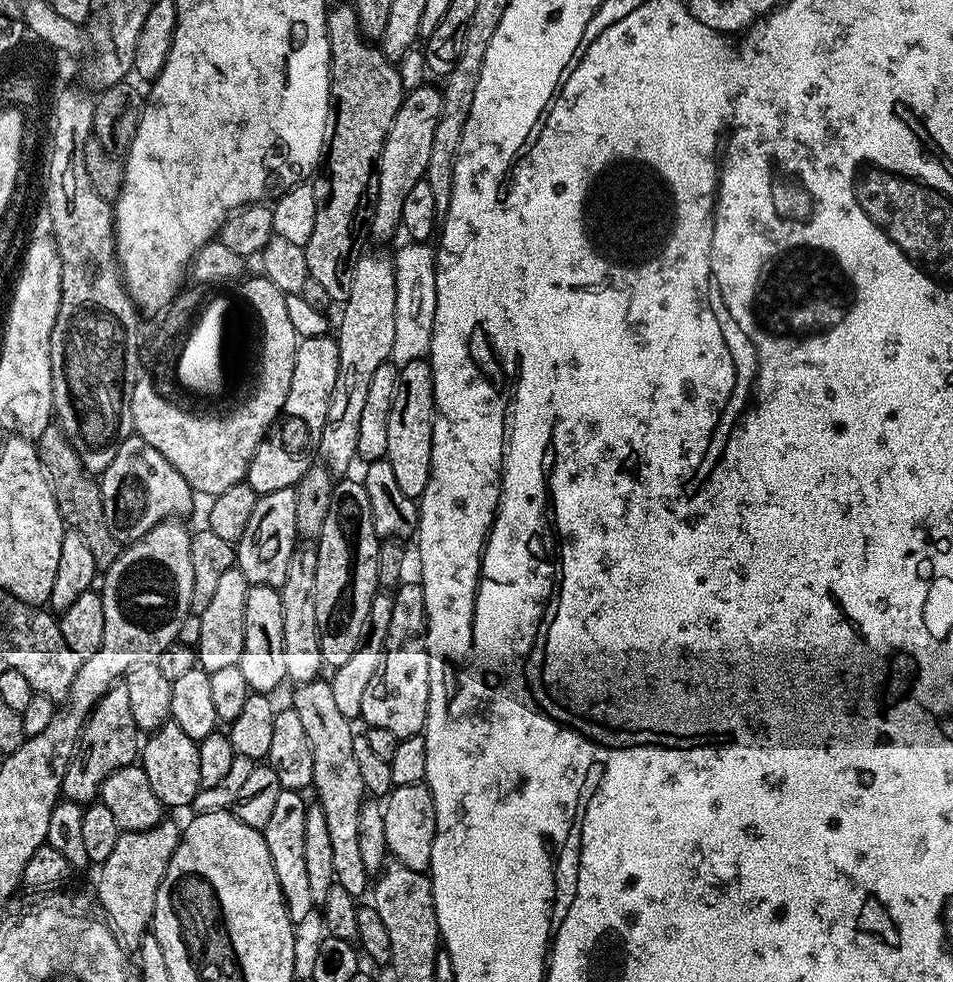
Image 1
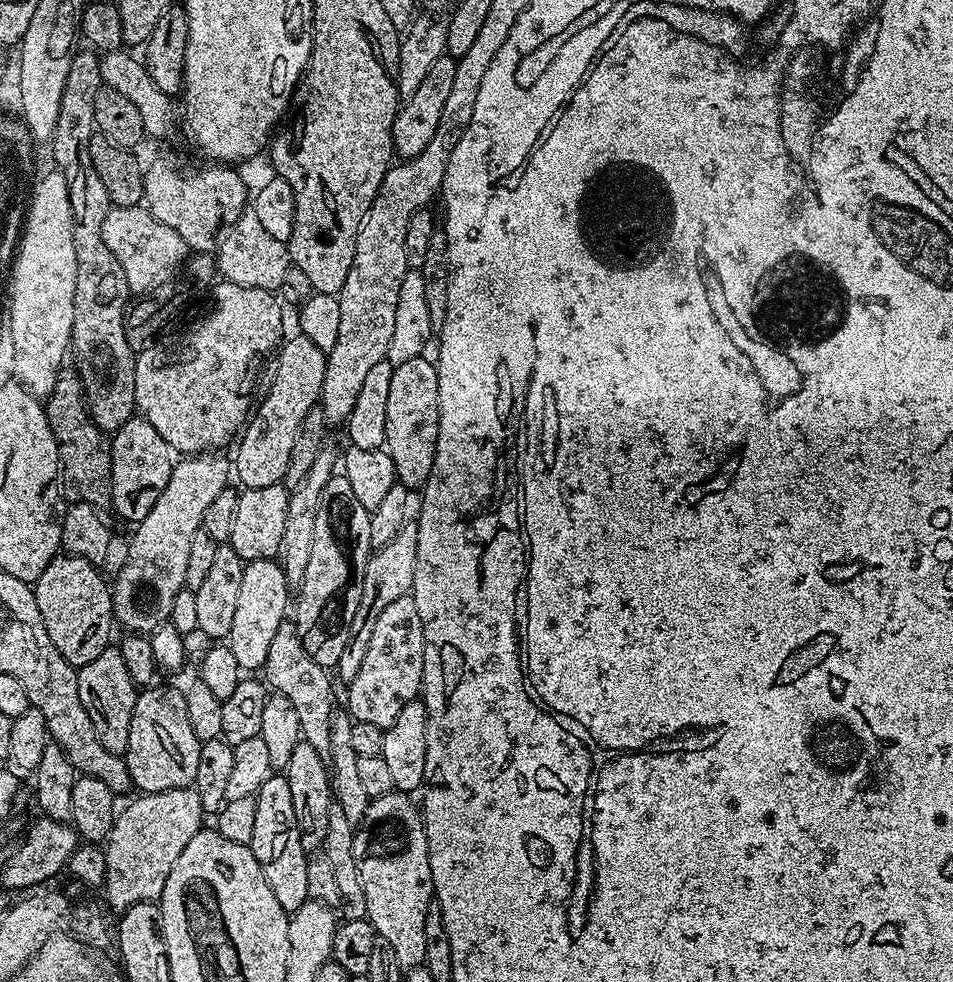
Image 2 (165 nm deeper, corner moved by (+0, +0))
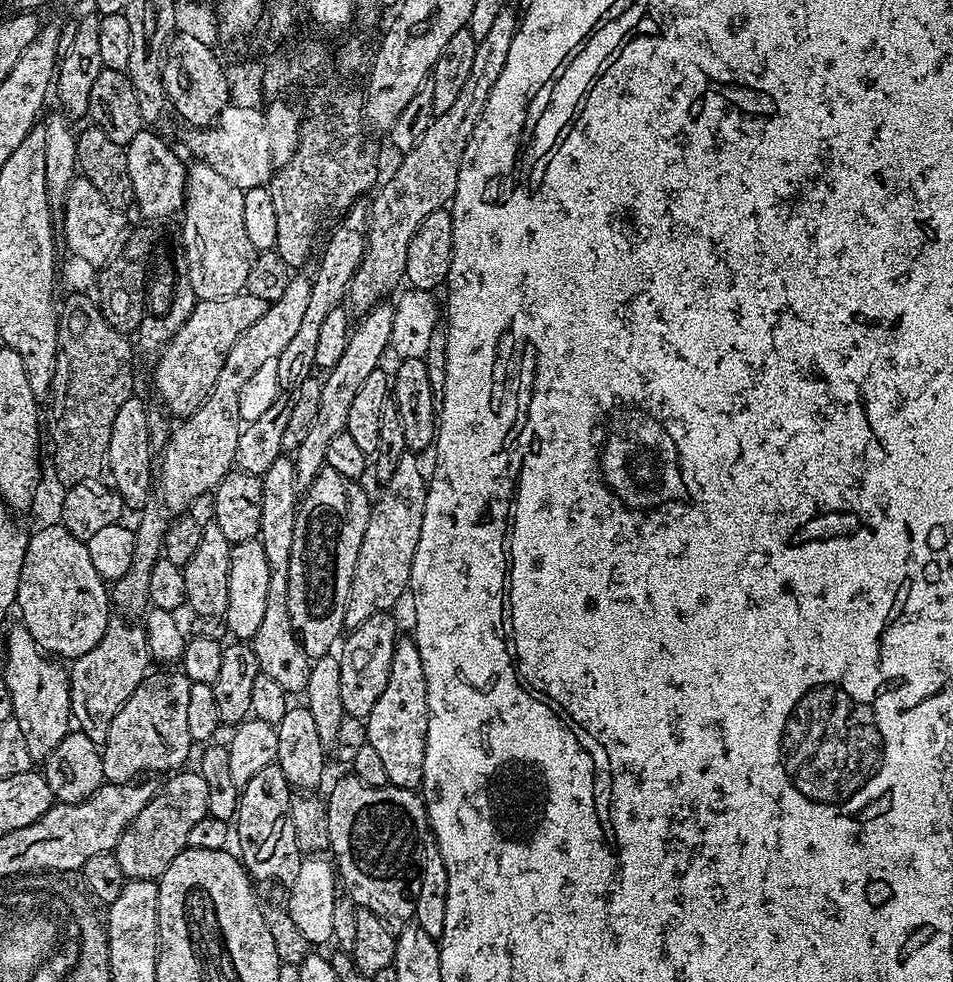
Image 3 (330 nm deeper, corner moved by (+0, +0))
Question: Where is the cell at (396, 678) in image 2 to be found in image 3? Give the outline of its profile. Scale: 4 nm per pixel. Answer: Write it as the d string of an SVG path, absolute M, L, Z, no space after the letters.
M379 612L374 618L366 618L362 626L351 629L339 649L342 666L342 706L345 716L366 718L370 710L382 698L392 673L392 663L396 657L396 620L392 612Z

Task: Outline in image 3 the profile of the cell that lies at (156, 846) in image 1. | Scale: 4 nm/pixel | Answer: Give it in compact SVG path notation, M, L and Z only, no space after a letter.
M180 770L169 775L164 788L162 784L152 800L142 806L142 814L126 826L114 850L125 878L159 881L160 876L166 874L166 866L170 866L181 850L188 847L186 838L190 835L190 829L208 815L206 781L199 771L188 771Z

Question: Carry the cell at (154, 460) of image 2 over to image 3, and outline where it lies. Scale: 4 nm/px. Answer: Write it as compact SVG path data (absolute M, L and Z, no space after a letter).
M134 394L122 406L118 406L118 414L114 418L114 430L110 430L110 446L108 447L108 463L106 465L107 475L112 475L110 479L111 487L116 489L116 493L124 499L125 505L129 509L143 509L154 496L154 449L151 444L150 431L147 430L147 416L149 414L149 405L144 405L139 400L139 395Z

